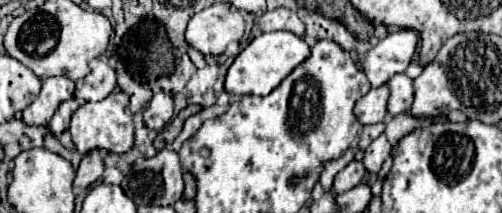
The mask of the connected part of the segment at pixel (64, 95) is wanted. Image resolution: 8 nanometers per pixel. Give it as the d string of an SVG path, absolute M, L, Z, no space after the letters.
M66 76L46 78L40 96L22 112L22 120L28 126L46 126L54 116L56 108L74 98L74 82Z

